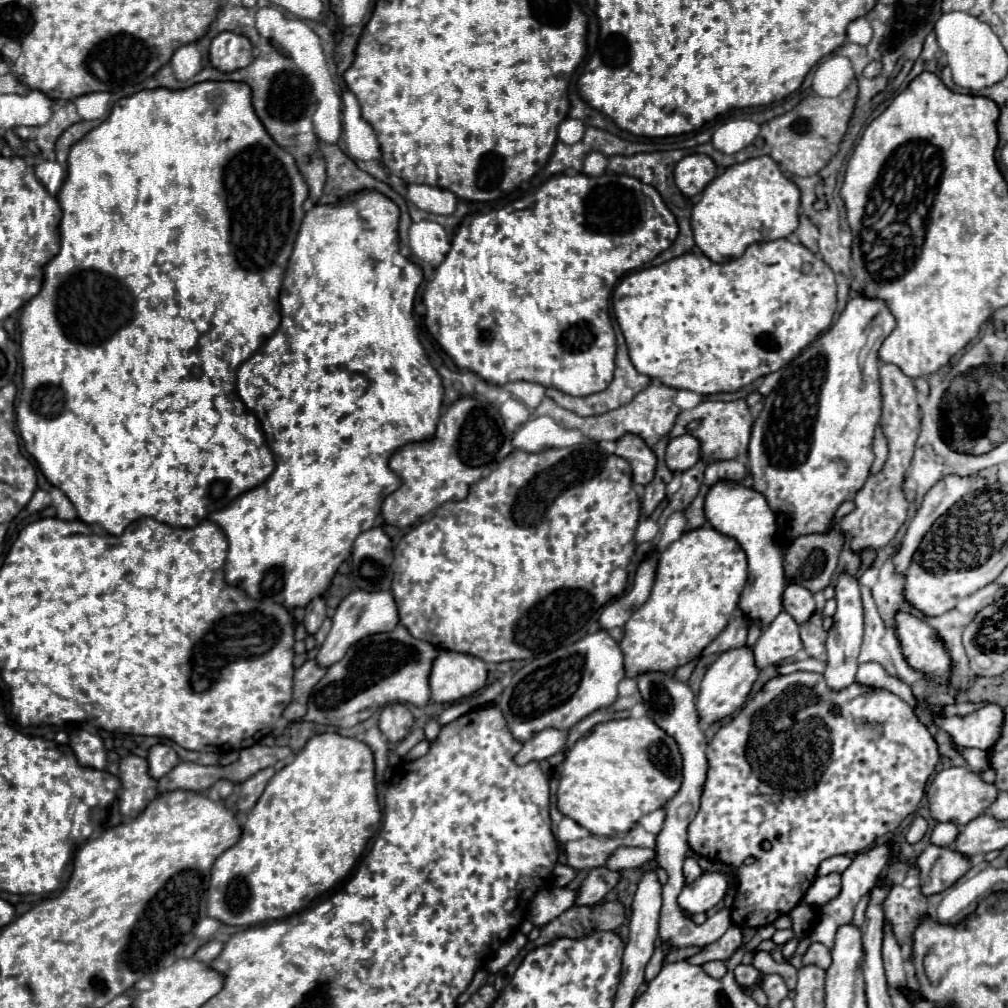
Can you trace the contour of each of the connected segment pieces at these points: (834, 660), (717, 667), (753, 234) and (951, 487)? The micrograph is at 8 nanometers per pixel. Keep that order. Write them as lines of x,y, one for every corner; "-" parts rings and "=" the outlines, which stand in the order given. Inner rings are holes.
843,573
837,581
835,589
835,601
837,601
837,613
833,617
833,627
827,633
827,669
825,669
825,681
831,689
845,689
851,683
855,683
857,673
857,655
863,639
863,607
861,607
861,587
859,581
847,573
=
747,647
731,649
731,651
725,651
723,655
719,655
719,659
707,669
707,673
701,681
701,687
699,687
699,695
695,699
699,721
705,725
713,725
713,723
733,715
737,709
741,709
757,679
757,673
759,673
759,669
755,667
753,651
=
767,155
731,165
705,187
701,201
692,209
691,228
695,245
711,261
725,263
725,261
741,257
751,243
783,239
783,237
791,235
799,225
799,195
801,193
799,193
797,185
791,179
787,179
781,173
779,165
=
949,475
945,479
941,479
935,487
929,489
929,493
923,499
921,509
915,513
915,517
911,519
907,533
901,541
899,551
893,555
893,565
895,565
895,573
905,573
913,553
917,551
921,537
929,531
929,527
933,525
933,521
937,517
941,517
953,503
957,503
965,493
969,493
975,485
975,477
957,477
957,475

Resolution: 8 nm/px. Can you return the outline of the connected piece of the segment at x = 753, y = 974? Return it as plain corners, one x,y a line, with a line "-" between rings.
743,963
737,965
733,973
737,973
735,981
737,981
743,989
751,989
751,987
759,985
761,979
763,979
763,973
759,973
757,969
751,969
751,965
743,965

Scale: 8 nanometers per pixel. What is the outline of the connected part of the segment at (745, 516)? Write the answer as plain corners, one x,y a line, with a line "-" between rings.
721,481
711,487
705,499
705,517
713,529
733,537
743,547
749,563
749,577
741,593
739,611
749,623
759,621
763,627
767,627
783,611
781,597
785,591
783,553
775,537
775,513
769,509
765,497
755,489
731,481

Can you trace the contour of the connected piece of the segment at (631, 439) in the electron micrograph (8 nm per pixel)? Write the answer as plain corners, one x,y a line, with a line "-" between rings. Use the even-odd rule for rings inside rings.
625,433
625,437
617,439
615,455
629,461
631,473
633,473
633,483
647,485
653,479
657,459
655,459
653,449
641,437

